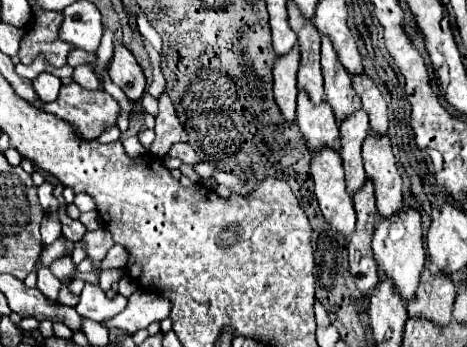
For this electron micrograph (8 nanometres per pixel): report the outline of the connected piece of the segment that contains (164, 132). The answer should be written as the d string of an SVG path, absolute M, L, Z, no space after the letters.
M166 91L158 97L158 115L154 119L156 119L156 125L154 125L156 139L150 145L148 153L162 159L174 143L188 139L184 127L180 125L178 117L176 117L174 105L172 105L172 101L170 101L170 97L168 97Z

